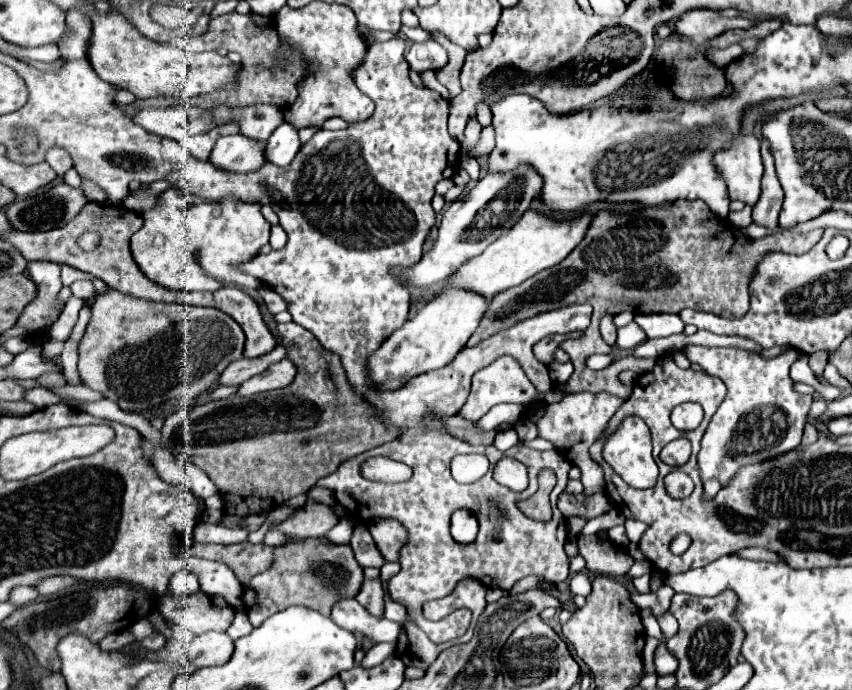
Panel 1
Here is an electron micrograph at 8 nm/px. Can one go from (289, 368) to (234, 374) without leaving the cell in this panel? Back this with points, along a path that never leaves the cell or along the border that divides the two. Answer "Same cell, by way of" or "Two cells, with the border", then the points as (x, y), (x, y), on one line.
Two cells, with the border (238, 387), (240, 384), (251, 380), (254, 376), (260, 375), (276, 362), (287, 359)

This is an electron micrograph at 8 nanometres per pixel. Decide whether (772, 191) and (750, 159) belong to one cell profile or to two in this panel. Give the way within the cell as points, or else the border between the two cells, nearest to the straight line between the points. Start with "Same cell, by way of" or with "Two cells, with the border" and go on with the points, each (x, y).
Two cells, with the border (753, 207), (755, 207), (758, 200), (760, 199), (761, 179), (764, 171), (761, 157), (760, 136)

